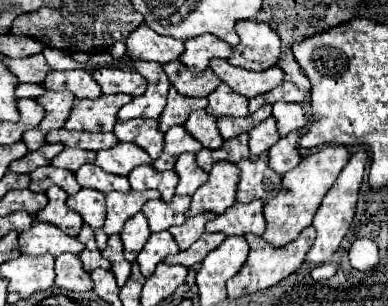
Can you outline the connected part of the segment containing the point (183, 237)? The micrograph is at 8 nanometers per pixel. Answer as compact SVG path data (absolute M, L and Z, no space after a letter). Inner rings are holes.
M201 213L201 215L195 215L191 219L187 219L183 225L179 227L169 227L169 233L175 237L177 245L181 251L185 251L187 247L191 247L199 237L201 233L205 231L205 223L211 221L215 217L215 213Z

